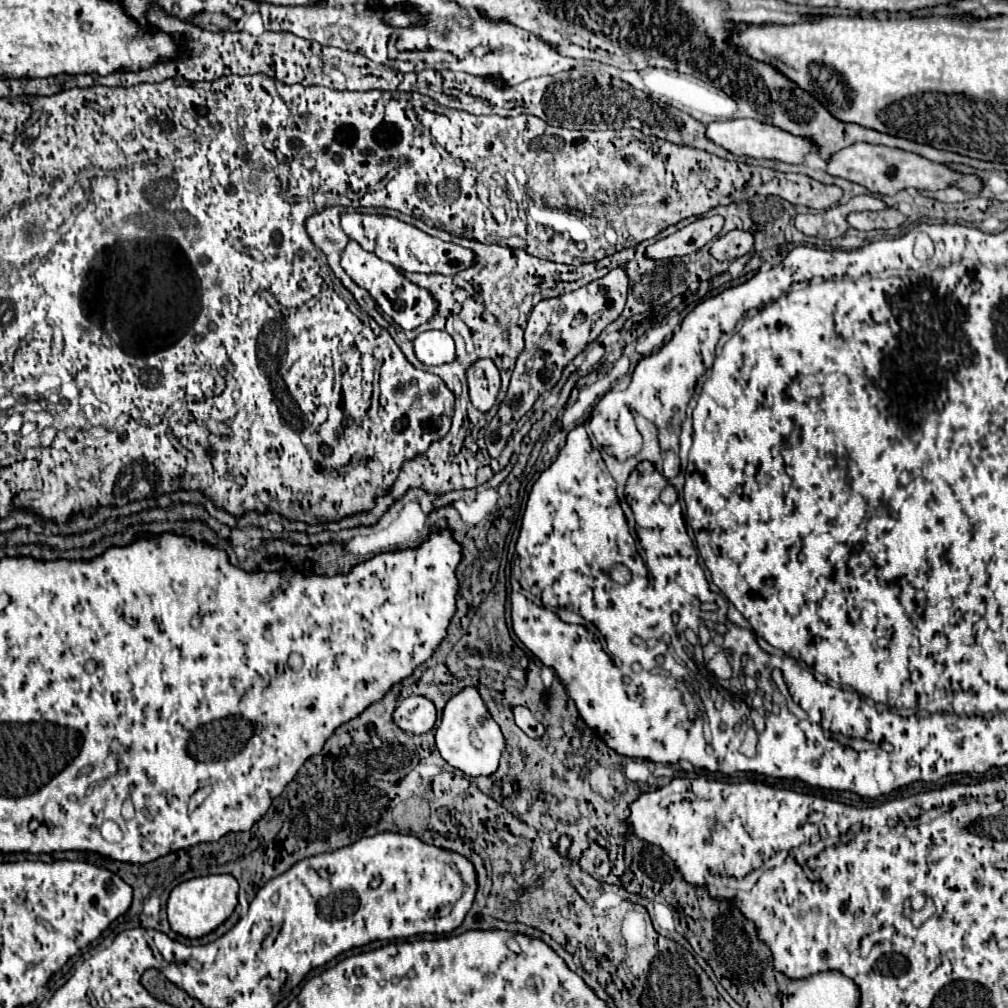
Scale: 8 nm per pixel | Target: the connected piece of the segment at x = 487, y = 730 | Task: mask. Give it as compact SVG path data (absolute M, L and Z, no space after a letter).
M465 687L447 701L441 713L439 727L435 731L435 743L441 757L451 767L461 769L465 775L471 777L495 773L499 767L499 757L505 751L503 733L487 711L487 705L481 699L477 687Z

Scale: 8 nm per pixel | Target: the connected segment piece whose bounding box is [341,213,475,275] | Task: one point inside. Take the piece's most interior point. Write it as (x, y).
(406, 247)

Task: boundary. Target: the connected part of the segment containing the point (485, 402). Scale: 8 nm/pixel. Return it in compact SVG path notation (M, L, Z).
M479 359L467 369L469 397L475 408L487 413L494 405L501 386L500 372L491 359Z

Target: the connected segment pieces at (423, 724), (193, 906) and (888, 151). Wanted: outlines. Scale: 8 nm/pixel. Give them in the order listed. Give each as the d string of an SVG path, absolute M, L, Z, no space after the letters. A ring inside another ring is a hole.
M407 697L401 699L393 711L393 721L399 729L419 735L433 729L437 719L435 705L425 697Z
M207 875L207 877L189 879L177 885L171 891L169 903L167 903L171 929L189 939L199 939L215 931L233 913L237 905L237 891L239 891L239 885L233 875Z
M855 143L851 147L845 147L843 151L835 153L831 161L827 163L827 173L835 177L849 179L853 183L859 183L867 187L875 195L895 195L901 189L925 189L925 191L937 191L937 189L947 189L947 187L957 187L967 193L979 193L983 189L983 181L977 175L963 175L953 171L947 165L933 163L917 153L895 149L895 147L885 147L885 145L871 145L871 143ZM895 169L895 175L889 175L889 171Z

